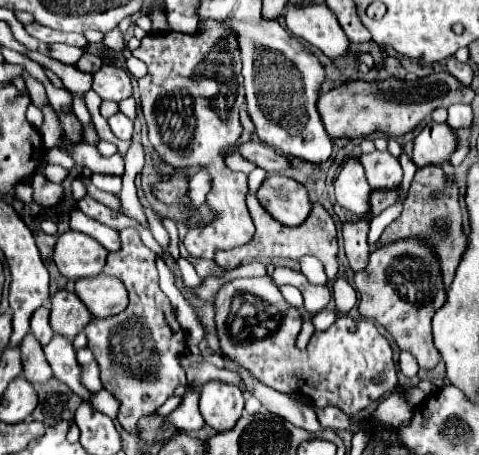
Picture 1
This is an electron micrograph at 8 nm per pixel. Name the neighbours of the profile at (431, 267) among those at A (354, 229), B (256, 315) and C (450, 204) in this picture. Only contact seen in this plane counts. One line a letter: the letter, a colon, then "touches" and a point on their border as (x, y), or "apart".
A: touches (367, 264)
B: touches (370, 318)
C: touches (432, 248)

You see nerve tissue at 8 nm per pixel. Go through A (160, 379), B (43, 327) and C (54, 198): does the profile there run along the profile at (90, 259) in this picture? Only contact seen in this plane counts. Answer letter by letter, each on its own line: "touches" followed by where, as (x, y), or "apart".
A: touches (105, 262)
B: apart
C: apart

